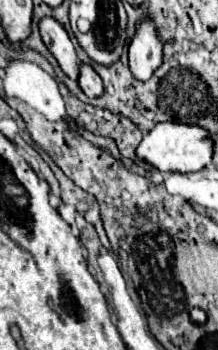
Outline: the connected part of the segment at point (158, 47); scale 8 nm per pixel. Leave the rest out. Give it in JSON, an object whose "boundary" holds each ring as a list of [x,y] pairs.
{"boundary":[[[144,17],[134,31],[134,37],[128,47],[130,71],[136,79],[146,81],[162,65],[162,39],[154,23]]]}

